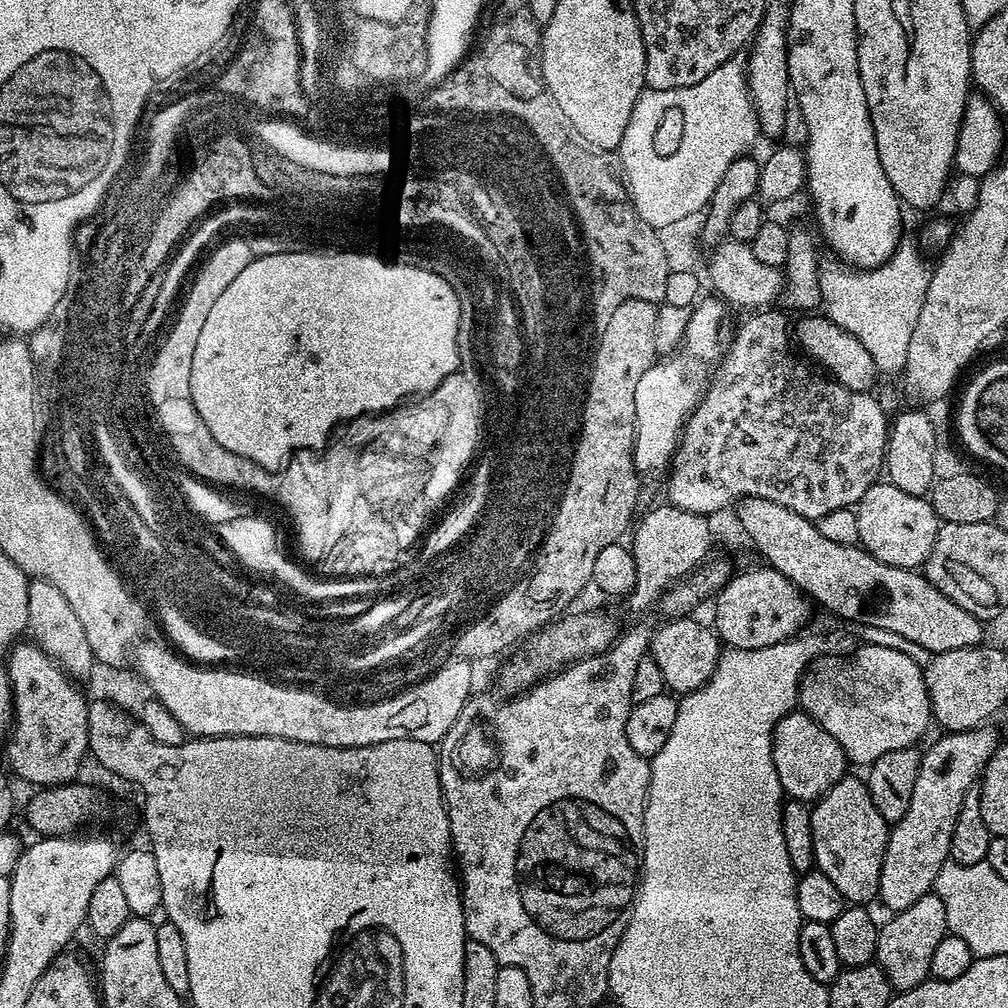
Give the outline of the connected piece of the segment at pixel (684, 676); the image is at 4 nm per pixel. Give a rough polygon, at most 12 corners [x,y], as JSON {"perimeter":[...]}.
{"perimeter":[[696,618],[650,636],[667,691],[687,694],[714,674],[722,641]]}

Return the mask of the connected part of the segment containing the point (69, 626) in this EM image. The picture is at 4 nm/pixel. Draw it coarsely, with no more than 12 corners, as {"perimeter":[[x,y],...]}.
{"perimeter":[[28,585],[26,632],[69,676],[94,661],[62,590]]}

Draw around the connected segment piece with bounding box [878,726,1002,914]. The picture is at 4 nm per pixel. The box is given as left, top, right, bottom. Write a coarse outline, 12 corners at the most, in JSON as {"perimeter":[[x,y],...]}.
{"perimeter":[[950,732],[921,755],[891,825],[878,900],[892,914],[935,889],[966,794],[1002,743]]}

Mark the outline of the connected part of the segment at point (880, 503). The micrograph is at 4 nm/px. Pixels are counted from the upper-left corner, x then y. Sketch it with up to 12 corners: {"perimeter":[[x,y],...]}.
{"perimeter":[[877,482],[854,508],[859,545],[919,569],[941,521],[931,499]]}

